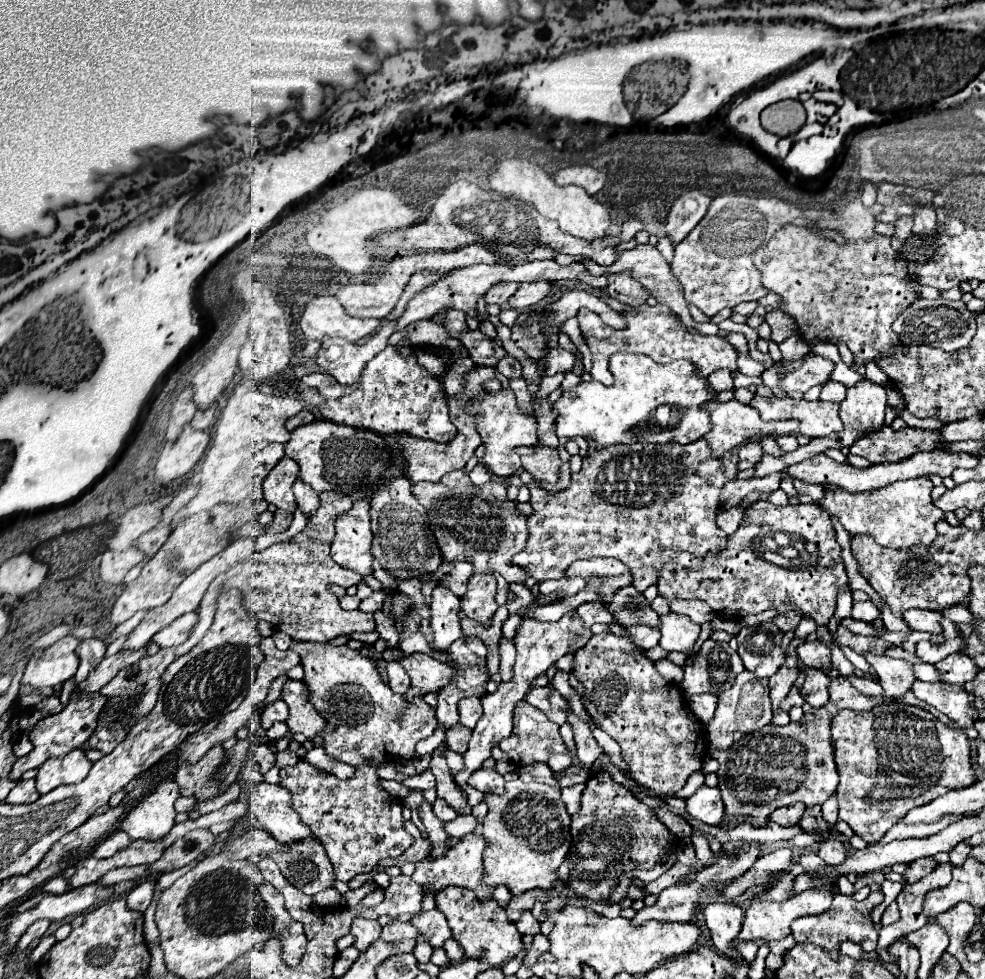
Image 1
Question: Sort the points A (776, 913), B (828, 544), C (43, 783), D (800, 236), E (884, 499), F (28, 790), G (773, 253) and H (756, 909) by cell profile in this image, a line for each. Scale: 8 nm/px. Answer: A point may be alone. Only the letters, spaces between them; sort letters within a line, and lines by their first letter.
A H
B
C
D G
E
F

